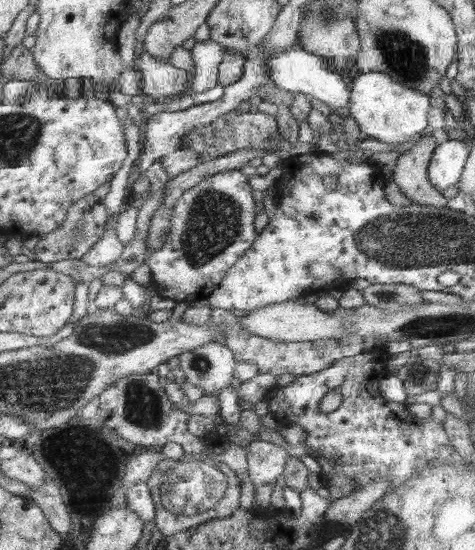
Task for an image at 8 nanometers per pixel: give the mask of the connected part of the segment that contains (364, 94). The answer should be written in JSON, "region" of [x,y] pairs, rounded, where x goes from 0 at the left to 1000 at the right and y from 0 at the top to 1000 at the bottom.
{"region":[[[806,131],[756,133],[737,149],[741,160],[737,209],[754,222],[758,236],[806,262],[848,262],[888,249],[903,227],[903,195],[909,176]]]}

